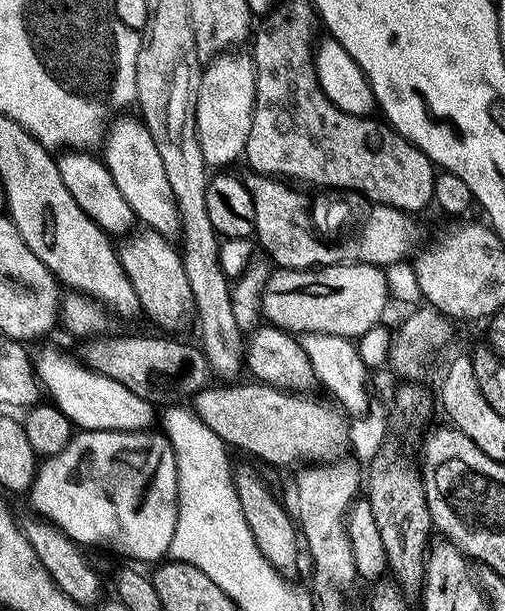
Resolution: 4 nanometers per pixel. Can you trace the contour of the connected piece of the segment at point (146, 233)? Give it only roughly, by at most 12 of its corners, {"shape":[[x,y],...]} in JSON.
{"shape":[[132,230],[118,244],[142,312],[192,314],[182,254],[168,236]]}

